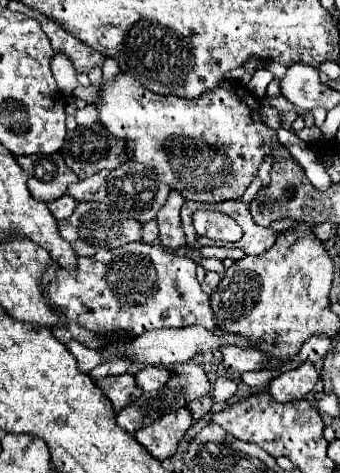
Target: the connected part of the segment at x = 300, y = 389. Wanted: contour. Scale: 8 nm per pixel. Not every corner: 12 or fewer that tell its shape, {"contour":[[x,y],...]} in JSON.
{"contour":[[304,362],[272,378],[276,402],[304,398],[318,382],[314,364]]}

